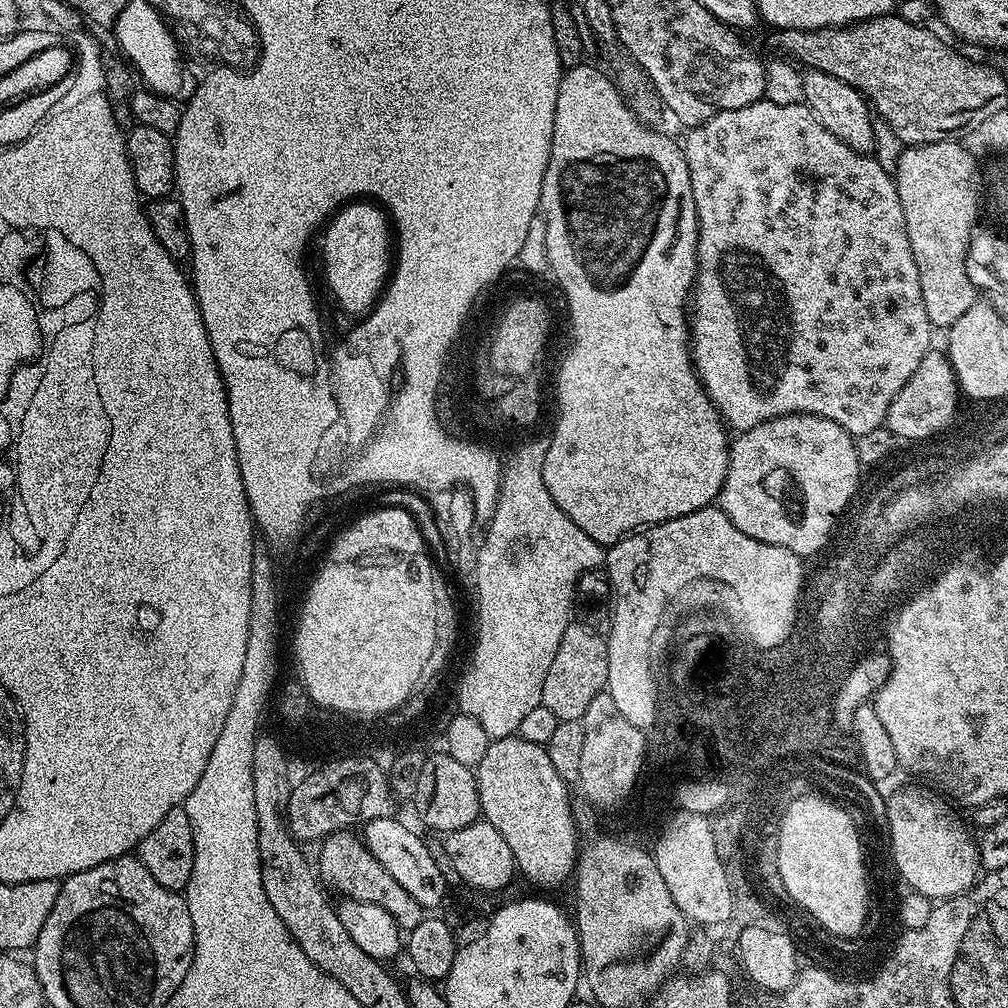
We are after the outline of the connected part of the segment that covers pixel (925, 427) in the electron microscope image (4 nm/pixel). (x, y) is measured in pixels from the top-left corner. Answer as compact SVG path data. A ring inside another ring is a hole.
M930 350L924 355L922 362L918 362L918 370L910 374L906 386L902 386L894 402L890 402L886 426L901 441L927 441L927 436L942 431L955 418L956 407L959 406L960 400L962 401L960 385L956 382L952 364L943 351L936 351Z

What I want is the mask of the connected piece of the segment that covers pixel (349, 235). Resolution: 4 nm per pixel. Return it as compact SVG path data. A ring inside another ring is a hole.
M352 202L341 207L323 229L324 273L329 293L335 303L336 300L340 303L341 310L352 316L367 313L367 308L379 301L386 287L394 260L388 228L390 220L383 207L372 202Z

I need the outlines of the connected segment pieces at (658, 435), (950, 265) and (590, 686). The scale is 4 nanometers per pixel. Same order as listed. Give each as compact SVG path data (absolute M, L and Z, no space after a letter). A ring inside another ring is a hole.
M581 62L577 68L569 68L560 77L560 85L558 86L558 102L554 110L554 134L552 135L552 149L550 150L550 158L546 166L546 174L542 178L542 194L540 195L540 207L548 212L548 243L546 244L546 254L548 259L555 264L556 272L559 272L560 280L563 285L559 291L564 295L564 300L568 303L568 316L572 319L572 349L564 356L564 361L560 364L560 373L556 376L556 408L560 411L560 417L556 420L556 425L552 428L552 436L548 440L548 449L546 450L546 458L542 466L542 478L546 490L550 490L550 498L554 498L554 502L562 510L562 514L566 514L566 518L570 518L570 522L574 522L574 526L578 526L578 530L586 530L586 534L590 534L590 538L594 538L594 542L598 542L601 546L611 546L617 544L619 540L623 540L625 536L642 528L647 528L650 524L661 524L667 520L674 518L682 518L686 514L690 514L699 508L709 507L719 497L724 479L726 478L726 470L728 469L728 450L730 447L730 432L726 427L724 420L720 417L719 410L714 406L714 402L706 394L703 384L700 383L700 377L696 374L696 369L692 366L692 358L690 355L690 297L694 291L696 283L696 243L698 242L698 218L696 217L696 207L694 206L694 190L690 186L690 170L686 166L686 158L684 157L683 147L679 143L676 144L668 136L663 136L660 132L655 132L640 117L632 113L628 107L624 96L616 87L611 75L603 76L596 68L591 68L588 62Z
M956 138L939 140L933 144L914 144L905 147L903 151L896 160L894 179L898 190L898 202L902 202L902 218L906 218L910 250L914 250L914 262L918 266L922 302L926 306L926 314L933 329L947 330L978 300L978 290L966 275L968 243L972 241L974 229L977 227L976 207L979 209L982 204L982 181L978 174L978 160Z
M569 623L562 634L558 654L554 654L554 662L550 662L550 670L546 670L546 682L542 682L541 705L562 722L580 720L586 706L608 687L608 641L594 629L576 623Z

